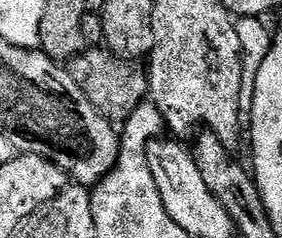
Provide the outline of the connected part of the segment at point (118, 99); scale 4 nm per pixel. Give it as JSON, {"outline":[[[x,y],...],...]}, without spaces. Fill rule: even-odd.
{"outline":[[[83,49],[68,60],[69,78],[83,89],[83,97],[105,119],[114,125],[124,124],[135,109],[146,102],[149,94],[149,77],[140,62],[121,59],[108,49]]]}

